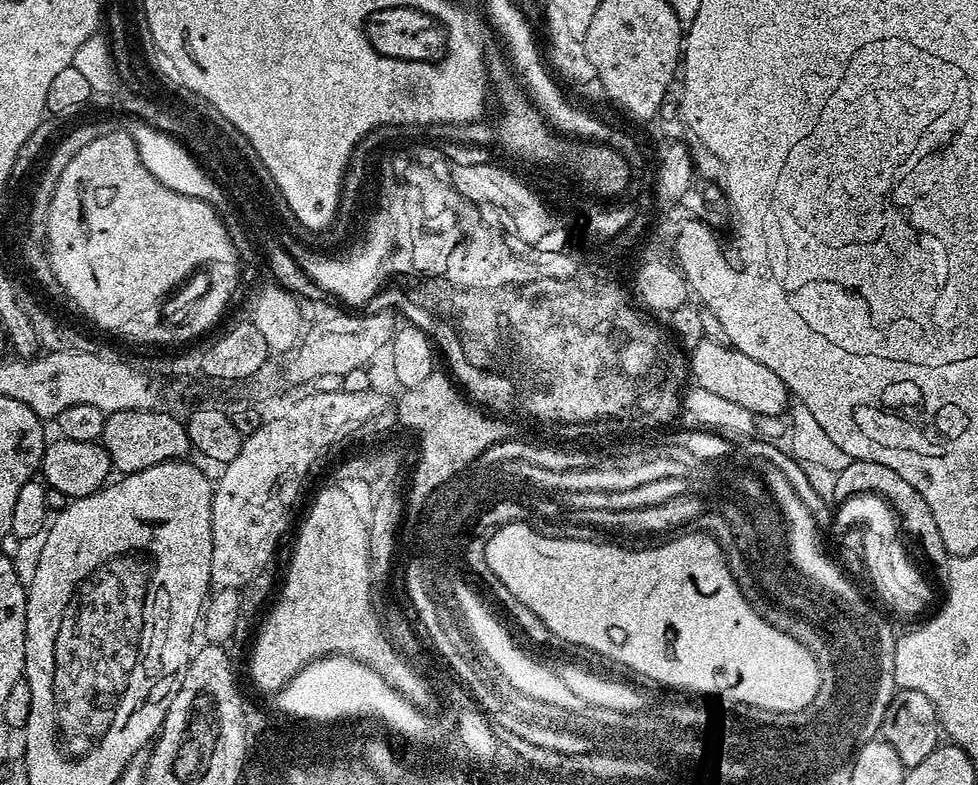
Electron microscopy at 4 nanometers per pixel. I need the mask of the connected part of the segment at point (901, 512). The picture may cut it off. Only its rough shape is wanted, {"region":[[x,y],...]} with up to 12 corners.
{"region":[[849,459],[834,494],[880,496],[930,559],[945,559],[926,498],[882,462]]}

